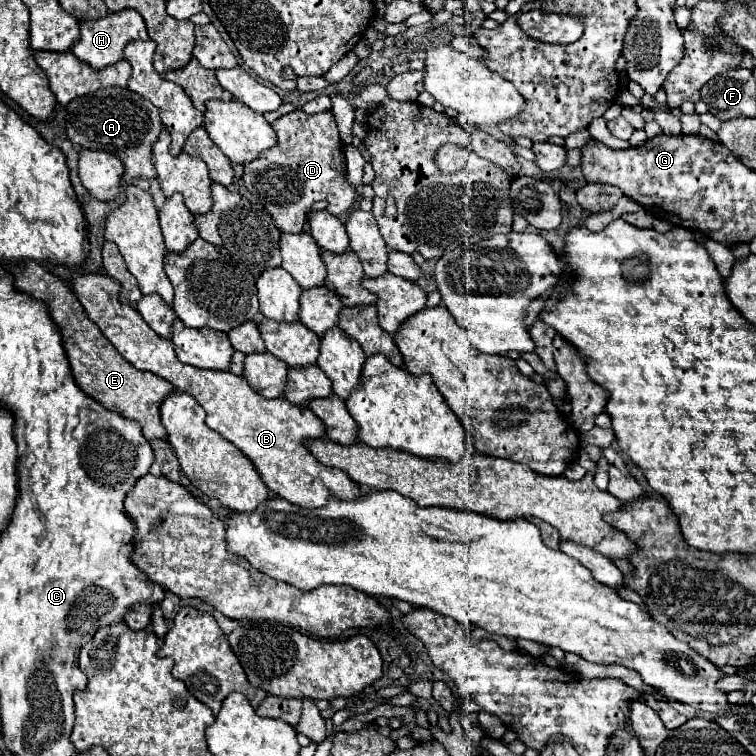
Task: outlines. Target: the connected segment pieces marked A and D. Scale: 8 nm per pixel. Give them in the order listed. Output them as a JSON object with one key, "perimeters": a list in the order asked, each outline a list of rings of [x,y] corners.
{"perimeters":[[[[101,88],[95,94],[75,98],[65,106],[65,130],[73,144],[89,150],[105,150],[117,154],[123,160],[125,176],[131,178],[155,178],[155,168],[151,162],[151,148],[163,130],[159,110],[139,94],[127,88]]],[[[295,110],[277,118],[271,126],[277,134],[277,146],[263,150],[261,158],[245,162],[241,180],[273,216],[275,226],[281,232],[303,232],[305,216],[319,200],[329,202],[327,212],[333,216],[345,214],[359,196],[355,186],[345,180],[341,140],[333,112],[305,114],[303,110]]]]}

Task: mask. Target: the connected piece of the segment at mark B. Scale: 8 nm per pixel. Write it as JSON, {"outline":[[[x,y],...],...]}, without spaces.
{"outline":[[[77,272],[71,276],[71,290],[81,302],[87,318],[99,326],[103,336],[113,342],[113,346],[129,364],[133,364],[137,370],[149,370],[165,378],[177,390],[191,394],[199,402],[199,406],[207,412],[207,426],[219,432],[253,462],[263,484],[273,494],[279,494],[291,504],[303,508],[325,506],[331,494],[337,498],[357,498],[361,494],[361,488],[347,478],[345,472],[323,466],[309,450],[305,450],[305,440],[325,436],[325,426],[311,410],[295,406],[283,396],[267,400],[251,390],[243,376],[235,376],[227,370],[213,372],[179,362],[171,342],[153,334],[135,308],[117,300],[121,286],[115,278],[109,278],[107,274]]]}

